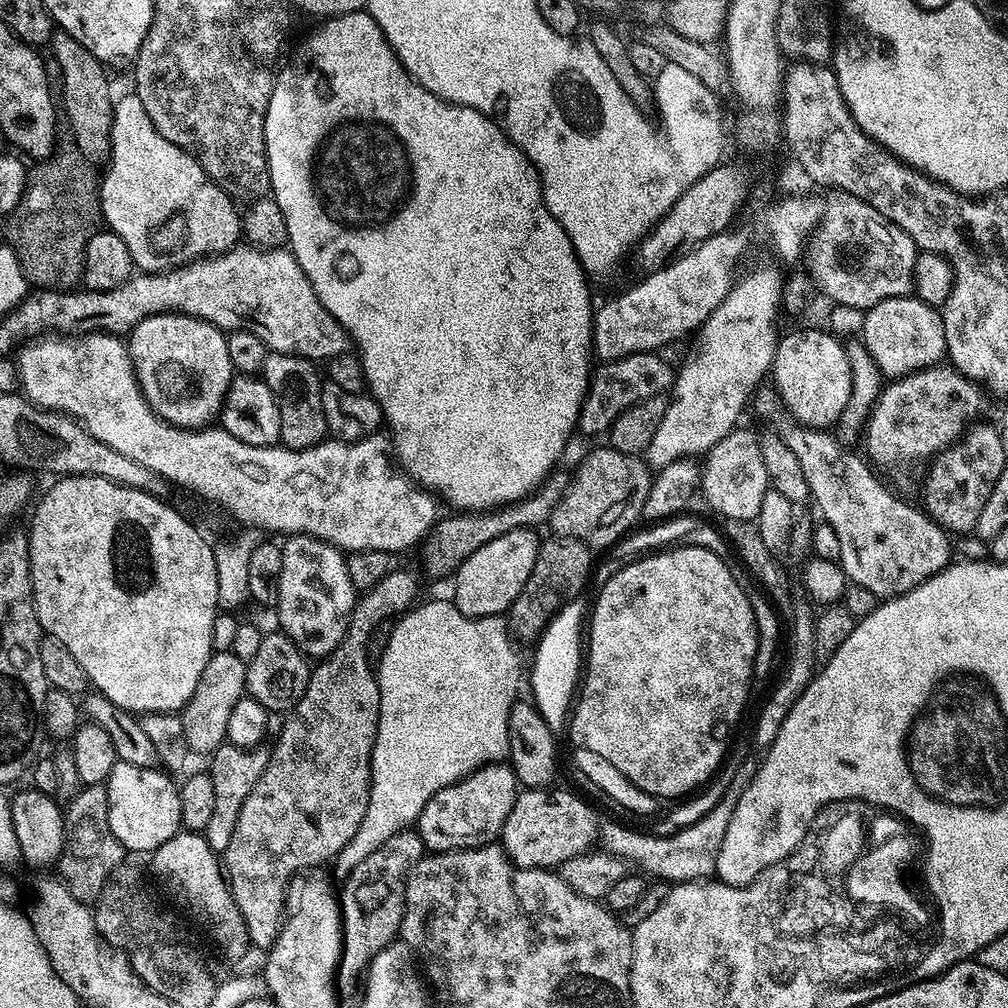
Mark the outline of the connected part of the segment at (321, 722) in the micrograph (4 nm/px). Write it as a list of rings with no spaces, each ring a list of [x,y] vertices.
[[[396,566],[393,567],[390,574],[386,574],[386,578],[382,578],[382,582],[378,582],[378,586],[374,586],[369,592],[363,593],[357,599],[356,605],[352,608],[352,615],[348,617],[348,629],[342,638],[342,642],[338,642],[338,646],[334,646],[334,650],[330,655],[323,657],[313,667],[312,677],[306,686],[306,694],[302,694],[298,706],[287,713],[285,720],[288,721],[281,726],[280,737],[277,738],[276,745],[271,745],[266,770],[262,770],[262,778],[258,778],[254,790],[250,790],[249,797],[242,804],[242,814],[238,816],[238,826],[234,828],[234,838],[230,840],[230,846],[227,851],[222,854],[222,864],[226,869],[228,886],[232,889],[232,897],[244,919],[249,941],[255,947],[257,944],[261,950],[271,948],[272,943],[278,938],[280,925],[286,915],[288,891],[294,877],[305,870],[315,869],[312,868],[315,864],[324,864],[327,860],[328,863],[335,861],[336,856],[346,846],[346,842],[350,842],[350,838],[354,838],[354,834],[358,834],[358,826],[362,826],[362,818],[366,818],[366,806],[370,802],[370,786],[372,785],[372,751],[374,750],[378,718],[380,717],[380,682],[377,673],[374,671],[373,661],[368,654],[368,639],[371,631],[374,630],[374,626],[378,626],[378,622],[382,622],[383,619],[399,618],[409,611],[417,603],[416,595],[419,592],[419,578],[410,569]]]

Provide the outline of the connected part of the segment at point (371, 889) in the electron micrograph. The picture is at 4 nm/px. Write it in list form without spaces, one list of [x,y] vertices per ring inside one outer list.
[[[405,830],[394,834],[394,838],[386,838],[386,842],[353,872],[350,888],[342,894],[344,945],[340,951],[340,965],[336,967],[336,991],[341,997],[361,995],[368,967],[400,936],[408,874],[425,855],[419,831]]]

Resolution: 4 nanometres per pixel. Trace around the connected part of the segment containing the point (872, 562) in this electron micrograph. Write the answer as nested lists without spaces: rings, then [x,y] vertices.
[[[758,387],[750,408],[751,411],[753,408],[762,419],[772,423],[769,424],[771,431],[778,433],[782,442],[786,442],[786,446],[790,446],[791,452],[798,458],[802,466],[802,474],[806,474],[809,497],[813,501],[816,499],[816,504],[824,515],[821,516],[823,523],[834,526],[834,534],[838,534],[838,542],[842,546],[838,563],[851,583],[866,586],[866,590],[871,590],[878,598],[905,596],[910,590],[914,590],[919,584],[948,567],[953,559],[952,544],[948,541],[949,533],[937,524],[927,511],[919,507],[916,509],[914,505],[899,500],[879,480],[881,477],[873,471],[869,461],[863,455],[855,456],[852,453],[853,449],[843,444],[831,431],[807,428],[804,424],[798,424],[796,419],[788,415],[782,407],[780,395],[776,393],[775,387]]]

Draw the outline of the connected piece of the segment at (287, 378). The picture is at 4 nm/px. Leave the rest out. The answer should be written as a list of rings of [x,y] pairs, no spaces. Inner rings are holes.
[[[269,351],[262,379],[276,399],[280,415],[280,444],[285,448],[312,448],[323,444],[328,436],[326,414],[322,410],[322,376],[316,373],[317,365],[303,356]]]

